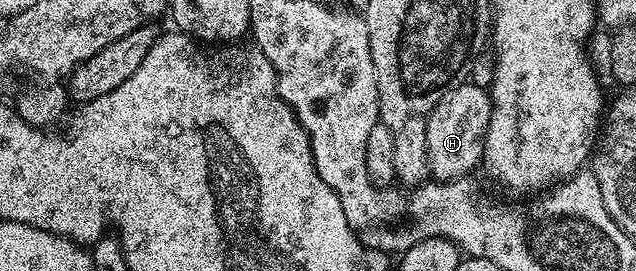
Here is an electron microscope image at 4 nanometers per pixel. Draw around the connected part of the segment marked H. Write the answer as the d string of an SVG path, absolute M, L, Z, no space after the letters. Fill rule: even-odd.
M461 84L449 89L444 99L437 104L434 112L430 112L426 124L426 152L428 153L428 168L431 177L436 180L451 180L463 178L473 173L475 166L479 167L484 155L484 133L490 124L492 115L492 96L487 89L480 86Z

